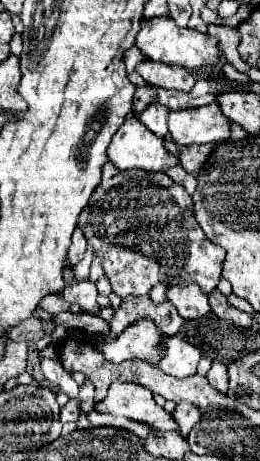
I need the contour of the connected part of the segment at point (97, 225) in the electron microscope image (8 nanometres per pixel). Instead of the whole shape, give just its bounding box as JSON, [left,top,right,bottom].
[79,162,225,298]

